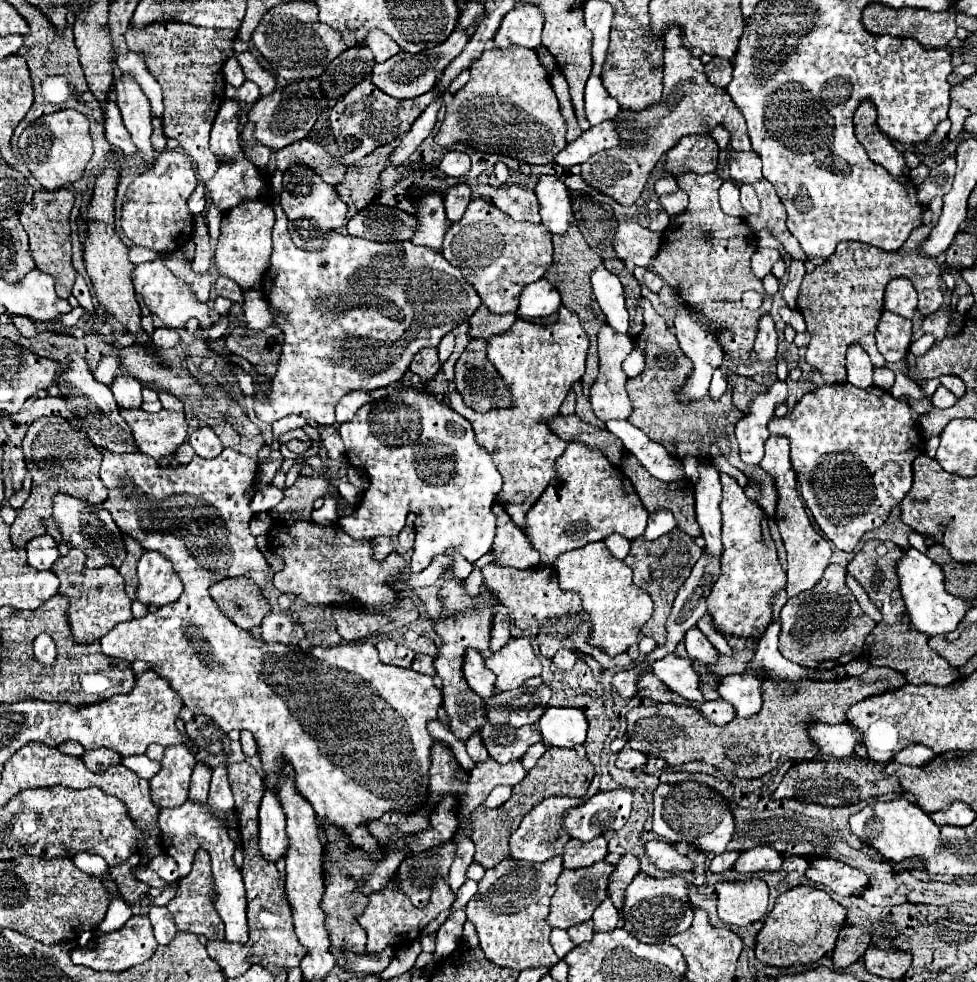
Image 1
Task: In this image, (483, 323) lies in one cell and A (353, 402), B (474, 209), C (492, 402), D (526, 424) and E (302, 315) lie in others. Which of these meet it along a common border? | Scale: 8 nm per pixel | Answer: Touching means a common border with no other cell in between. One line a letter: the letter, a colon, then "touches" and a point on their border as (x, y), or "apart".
A: apart
B: touches (497, 313)
C: touches (479, 338)
D: touches (503, 331)
E: touches (473, 313)

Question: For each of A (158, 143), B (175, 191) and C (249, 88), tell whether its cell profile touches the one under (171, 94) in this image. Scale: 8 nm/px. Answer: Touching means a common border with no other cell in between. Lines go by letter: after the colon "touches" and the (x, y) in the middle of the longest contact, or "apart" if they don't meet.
A: touches (162, 128)
B: touches (191, 162)
C: touches (255, 83)

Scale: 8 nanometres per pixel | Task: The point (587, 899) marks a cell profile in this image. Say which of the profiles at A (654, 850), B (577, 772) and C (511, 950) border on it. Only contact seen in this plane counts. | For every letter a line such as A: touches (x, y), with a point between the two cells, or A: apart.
A: apart
B: apart
C: touches (550, 901)

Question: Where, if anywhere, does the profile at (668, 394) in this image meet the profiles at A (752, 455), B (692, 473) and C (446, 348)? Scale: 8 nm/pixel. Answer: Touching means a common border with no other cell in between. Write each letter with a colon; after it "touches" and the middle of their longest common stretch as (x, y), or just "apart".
A: touches (738, 444)
B: touches (692, 455)
C: apart

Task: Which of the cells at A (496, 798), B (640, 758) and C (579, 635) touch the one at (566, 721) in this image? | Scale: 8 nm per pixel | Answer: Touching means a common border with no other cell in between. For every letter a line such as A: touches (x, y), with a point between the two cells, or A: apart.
A: apart
B: apart
C: apart

